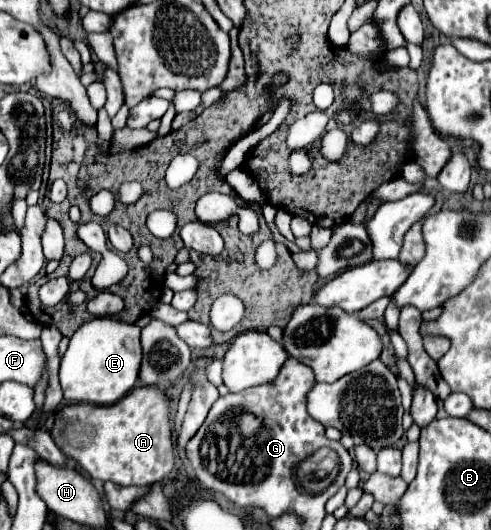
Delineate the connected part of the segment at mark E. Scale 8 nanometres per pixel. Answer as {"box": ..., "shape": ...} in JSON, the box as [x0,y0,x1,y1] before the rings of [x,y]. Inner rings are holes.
{"box":[59,315,143,405],"shape":[[[109,315],[83,323],[71,337],[69,349],[61,357],[59,381],[65,401],[111,405],[127,395],[139,383],[139,365],[143,359],[139,335],[139,325],[125,323]]]}

